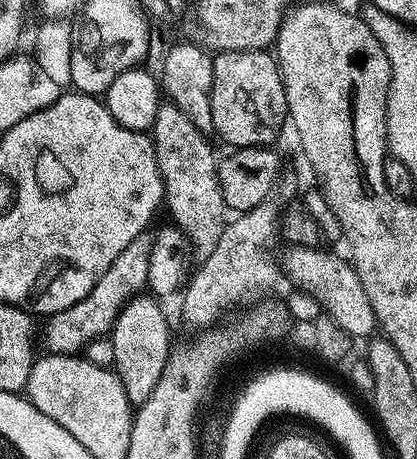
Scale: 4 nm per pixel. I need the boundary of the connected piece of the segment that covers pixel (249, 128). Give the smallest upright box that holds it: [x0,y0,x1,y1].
[212,50,288,149]

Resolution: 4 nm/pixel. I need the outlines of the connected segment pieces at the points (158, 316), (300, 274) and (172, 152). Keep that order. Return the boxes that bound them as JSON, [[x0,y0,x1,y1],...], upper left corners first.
[[110,294,170,406],[282,244,377,338],[150,102,226,261]]

